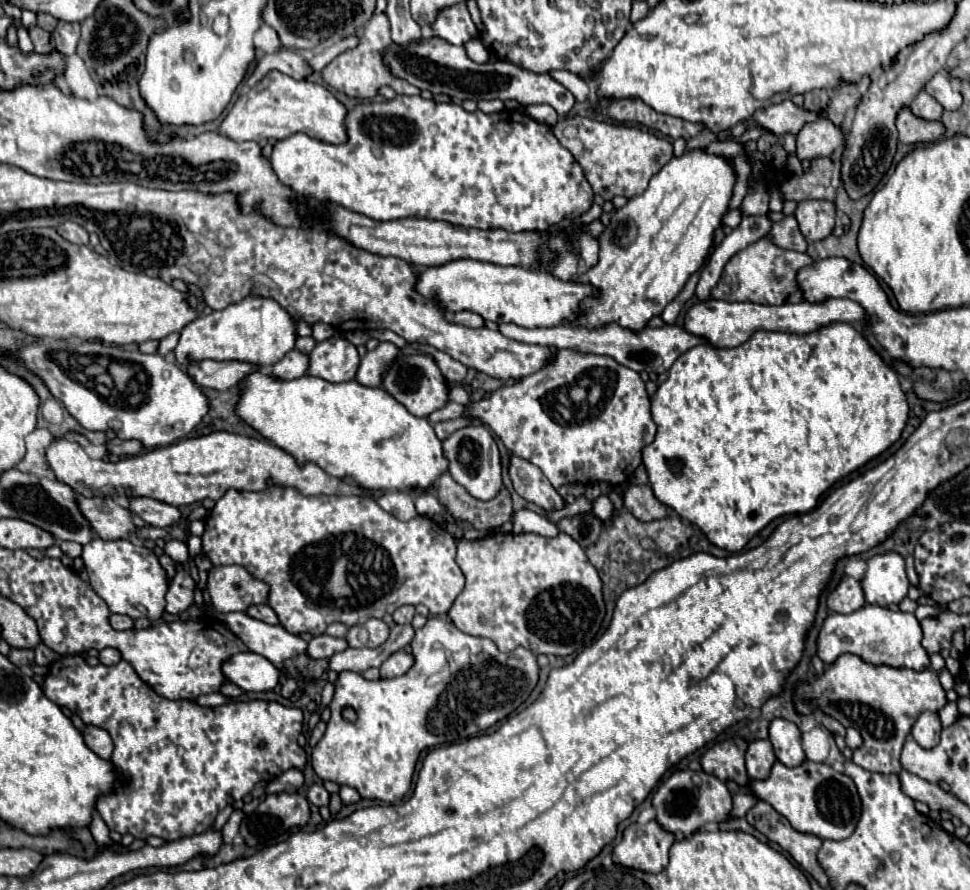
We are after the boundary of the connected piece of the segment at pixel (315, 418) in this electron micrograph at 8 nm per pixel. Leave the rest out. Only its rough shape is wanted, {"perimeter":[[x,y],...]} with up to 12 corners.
{"perimeter":[[251,373],[237,413],[365,489],[449,471],[429,421],[381,387]]}

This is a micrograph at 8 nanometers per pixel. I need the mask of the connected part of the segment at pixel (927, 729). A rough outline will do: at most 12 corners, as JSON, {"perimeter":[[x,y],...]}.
{"perimeter":[[923,711],[911,729],[925,749],[939,743],[941,721],[933,711]]}

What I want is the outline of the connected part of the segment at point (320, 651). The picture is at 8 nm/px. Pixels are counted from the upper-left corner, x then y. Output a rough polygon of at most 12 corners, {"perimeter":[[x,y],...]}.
{"perimeter":[[317,635],[307,657],[329,659],[347,649],[345,639]]}

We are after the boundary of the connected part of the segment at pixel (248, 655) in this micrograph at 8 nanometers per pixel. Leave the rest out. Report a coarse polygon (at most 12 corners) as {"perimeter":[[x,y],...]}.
{"perimeter":[[245,651],[223,663],[225,677],[243,691],[271,691],[279,669]]}

